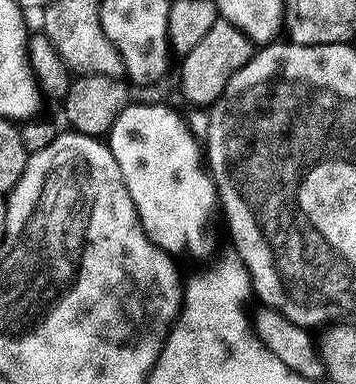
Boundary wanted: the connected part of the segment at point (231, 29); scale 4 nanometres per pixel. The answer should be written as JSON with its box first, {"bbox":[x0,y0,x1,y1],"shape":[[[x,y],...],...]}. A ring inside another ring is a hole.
{"bbox":[180,20,254,107],"shape":[[[224,20],[211,24],[207,36],[203,36],[203,40],[199,40],[199,44],[195,44],[195,48],[191,48],[191,52],[180,59],[182,96],[193,106],[212,107],[217,97],[227,88],[231,76],[235,76],[243,64],[250,62],[254,53],[254,43],[249,41],[246,34],[239,32],[235,24]]]}

